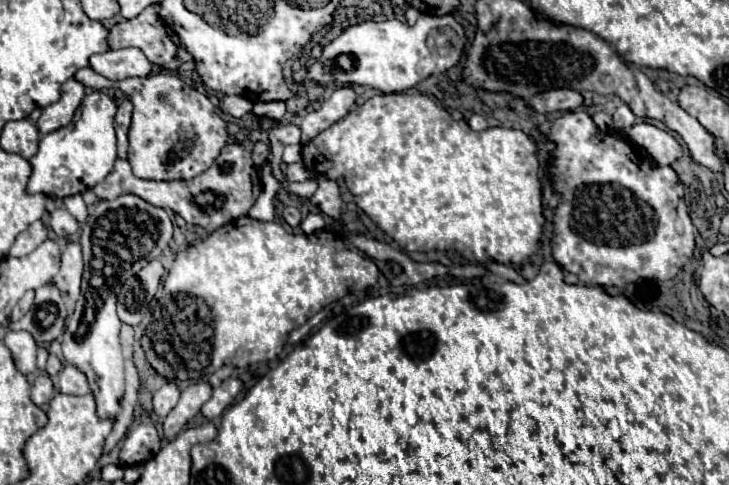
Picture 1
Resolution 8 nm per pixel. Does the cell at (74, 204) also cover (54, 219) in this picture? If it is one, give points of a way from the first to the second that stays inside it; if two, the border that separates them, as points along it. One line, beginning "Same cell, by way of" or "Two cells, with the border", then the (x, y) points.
Two cells, with the border (64, 208), (66, 208), (78, 220), (80, 227)

